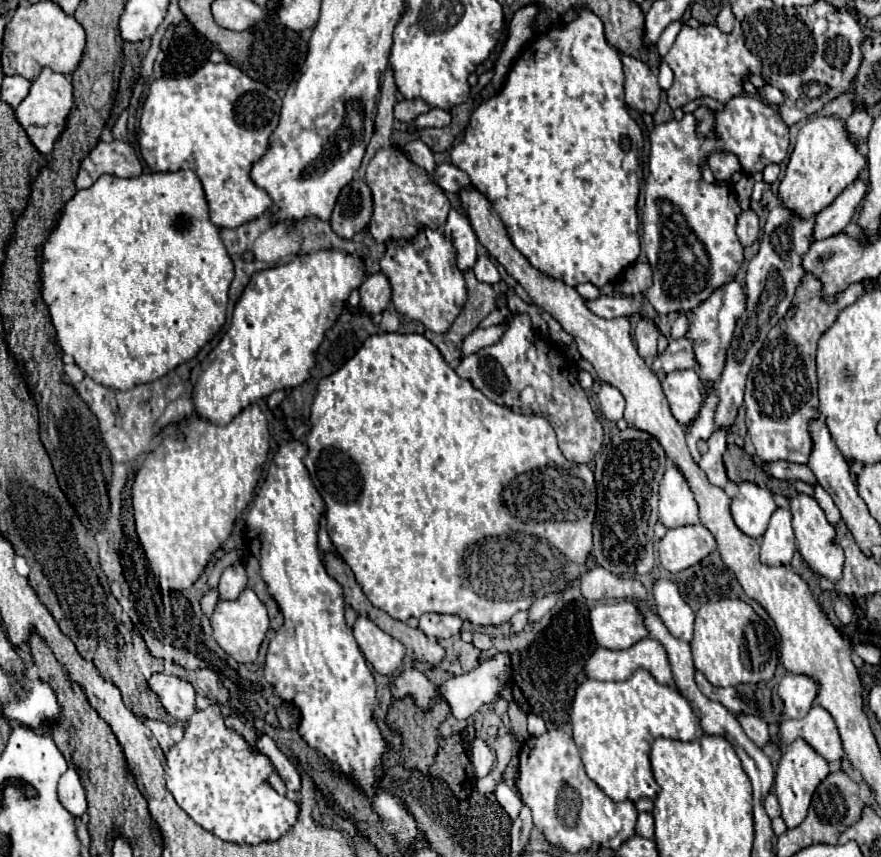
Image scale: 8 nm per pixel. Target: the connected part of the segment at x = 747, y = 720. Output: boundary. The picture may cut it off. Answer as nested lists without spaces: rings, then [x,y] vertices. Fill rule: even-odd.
[[[736,713],[736,719],[738,719],[738,723],[742,725],[744,733],[746,733],[756,745],[764,747],[764,745],[770,741],[768,725],[766,725],[760,717],[756,717],[756,715],[752,715],[752,713]]]

